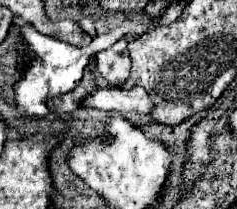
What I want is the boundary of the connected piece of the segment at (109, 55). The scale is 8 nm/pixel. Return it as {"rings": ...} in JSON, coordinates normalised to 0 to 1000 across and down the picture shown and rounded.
{"rings":[[[578,163],[532,172],[494,196],[485,220],[468,220],[468,239],[435,239],[426,258],[409,258],[409,335],[477,421],[519,421],[519,402],[536,392],[544,325],[553,325],[536,215],[582,177]]]}

